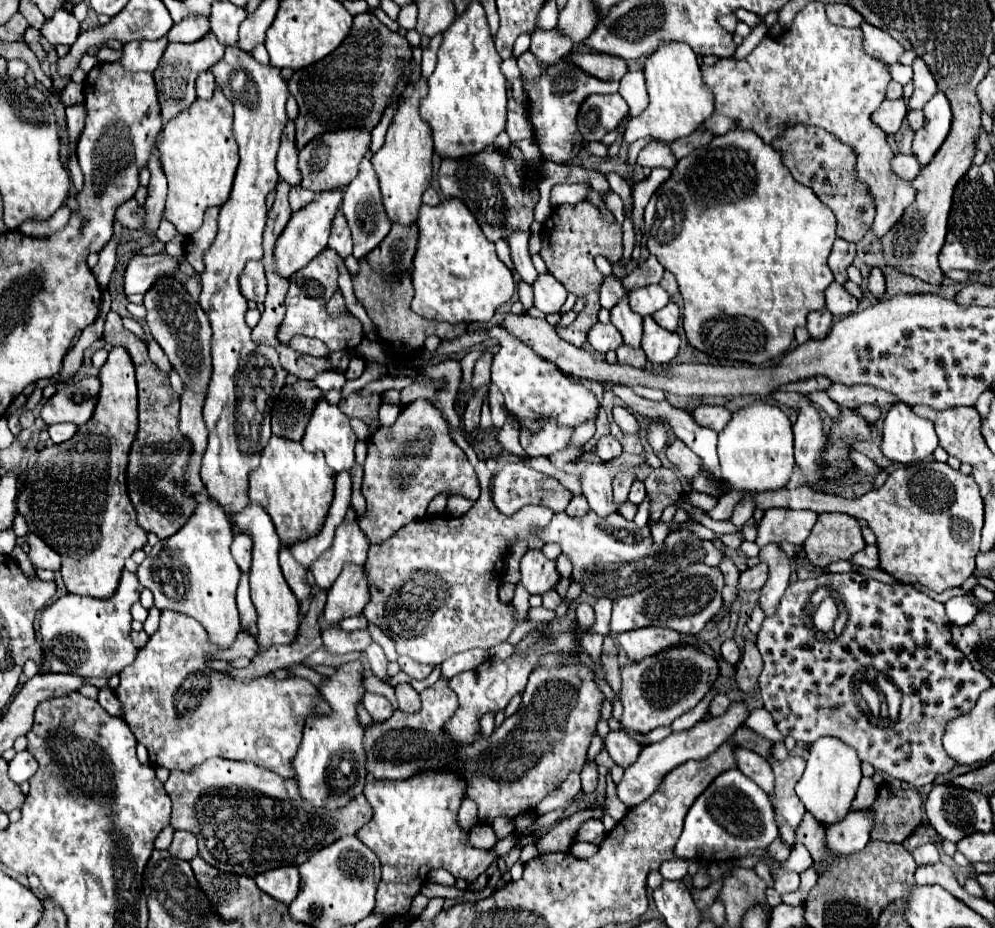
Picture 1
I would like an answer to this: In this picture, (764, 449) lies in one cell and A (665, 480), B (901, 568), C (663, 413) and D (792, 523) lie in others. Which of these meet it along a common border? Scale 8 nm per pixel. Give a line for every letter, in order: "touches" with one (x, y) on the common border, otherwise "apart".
A: apart
B: touches (769, 490)
C: touches (717, 456)
D: apart

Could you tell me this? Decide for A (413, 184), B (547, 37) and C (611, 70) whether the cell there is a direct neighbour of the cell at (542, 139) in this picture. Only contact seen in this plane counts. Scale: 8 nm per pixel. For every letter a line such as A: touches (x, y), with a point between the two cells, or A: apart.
A: apart
B: touches (538, 63)
C: touches (589, 74)

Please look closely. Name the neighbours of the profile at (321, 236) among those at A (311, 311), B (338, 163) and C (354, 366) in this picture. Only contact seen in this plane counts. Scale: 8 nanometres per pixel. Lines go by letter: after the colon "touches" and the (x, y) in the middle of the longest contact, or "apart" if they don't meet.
A: touches (308, 263)
B: touches (329, 190)
C: apart

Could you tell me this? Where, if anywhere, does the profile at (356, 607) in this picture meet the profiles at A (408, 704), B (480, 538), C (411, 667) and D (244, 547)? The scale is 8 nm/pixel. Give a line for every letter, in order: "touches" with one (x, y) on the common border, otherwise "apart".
A: apart
B: touches (368, 589)
C: apart
D: apart

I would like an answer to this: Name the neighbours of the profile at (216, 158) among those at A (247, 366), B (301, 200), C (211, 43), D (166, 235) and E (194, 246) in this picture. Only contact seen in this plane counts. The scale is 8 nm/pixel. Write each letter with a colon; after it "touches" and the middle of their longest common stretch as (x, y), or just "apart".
A: touches (231, 137)
B: apart
C: touches (181, 112)
D: touches (171, 223)
E: touches (203, 219)

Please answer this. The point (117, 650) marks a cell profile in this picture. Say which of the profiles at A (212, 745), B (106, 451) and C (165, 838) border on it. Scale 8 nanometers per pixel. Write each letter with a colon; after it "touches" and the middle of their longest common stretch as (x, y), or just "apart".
A: touches (129, 664)
B: touches (97, 598)
C: apart

